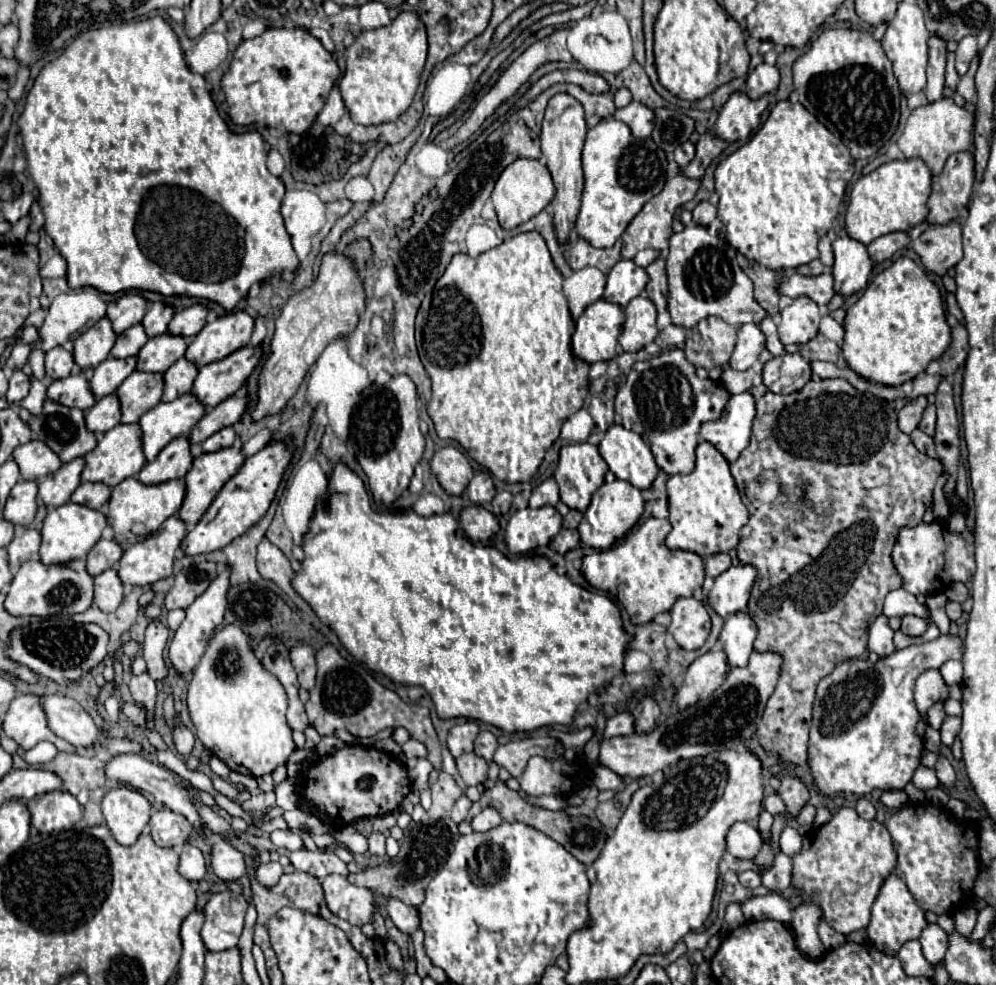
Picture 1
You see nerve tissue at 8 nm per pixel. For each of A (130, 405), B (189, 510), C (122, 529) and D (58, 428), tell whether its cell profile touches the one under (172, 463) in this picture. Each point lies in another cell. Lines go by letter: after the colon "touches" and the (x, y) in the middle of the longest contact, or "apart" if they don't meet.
A: apart
B: touches (190, 468)
C: touches (158, 482)
D: apart

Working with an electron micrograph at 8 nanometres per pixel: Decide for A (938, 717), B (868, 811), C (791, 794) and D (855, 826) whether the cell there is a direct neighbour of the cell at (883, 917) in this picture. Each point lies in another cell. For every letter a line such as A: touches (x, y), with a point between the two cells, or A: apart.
A: apart
B: apart
C: apart
D: touches (875, 899)

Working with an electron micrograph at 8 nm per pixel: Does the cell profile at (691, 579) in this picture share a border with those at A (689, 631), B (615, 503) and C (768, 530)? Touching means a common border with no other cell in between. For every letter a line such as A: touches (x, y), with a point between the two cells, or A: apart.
A: touches (677, 599)
B: touches (618, 541)
C: apart

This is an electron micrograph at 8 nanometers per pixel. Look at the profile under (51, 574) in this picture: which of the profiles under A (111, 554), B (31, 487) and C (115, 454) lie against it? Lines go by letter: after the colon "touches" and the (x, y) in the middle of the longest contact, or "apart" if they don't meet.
A: touches (87, 569)
B: apart
C: apart

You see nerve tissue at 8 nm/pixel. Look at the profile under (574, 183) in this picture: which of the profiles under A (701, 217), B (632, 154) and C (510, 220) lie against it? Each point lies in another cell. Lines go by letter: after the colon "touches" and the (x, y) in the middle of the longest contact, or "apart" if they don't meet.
A: apart
B: touches (583, 180)
C: touches (552, 180)

